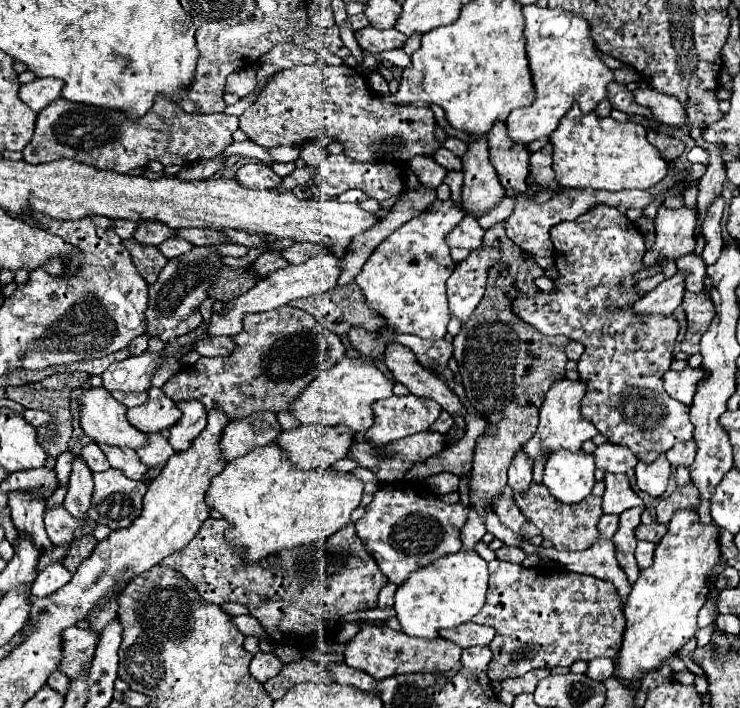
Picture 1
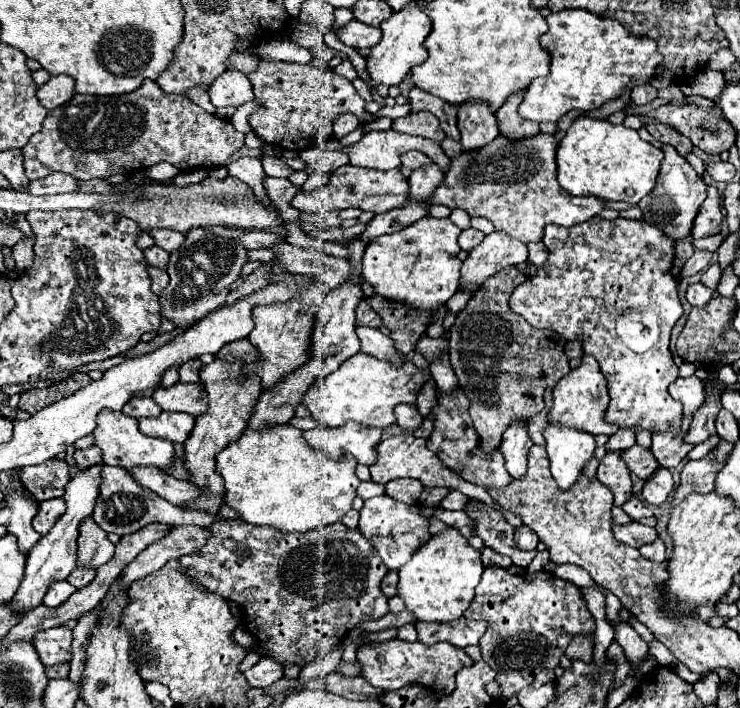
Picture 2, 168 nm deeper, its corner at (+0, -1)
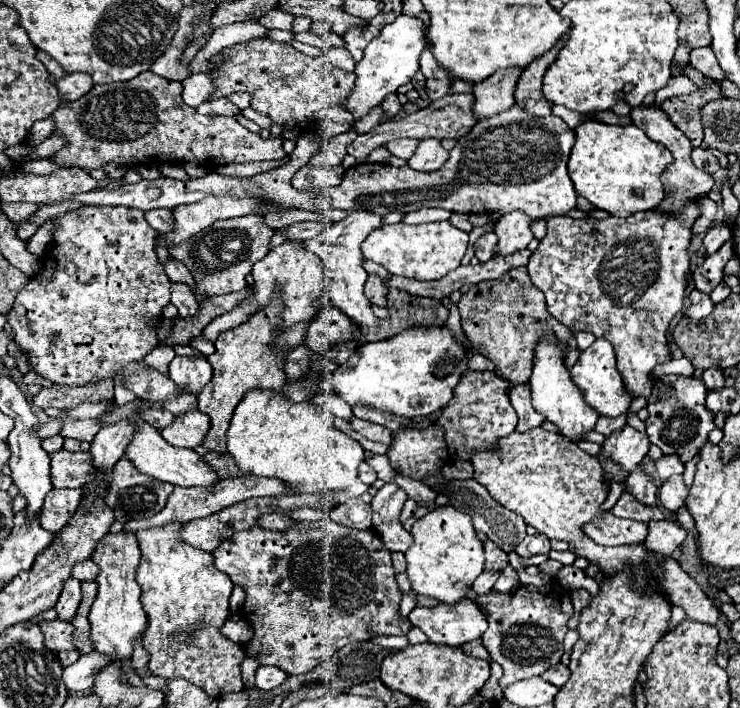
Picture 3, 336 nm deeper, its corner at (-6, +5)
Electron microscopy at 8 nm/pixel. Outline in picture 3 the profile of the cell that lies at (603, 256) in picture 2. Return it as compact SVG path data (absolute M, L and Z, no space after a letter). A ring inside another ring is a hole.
M690 200L690 204L686 204L686 208L682 208L682 212L658 212L658 210L650 210L650 212L636 212L634 216L628 218L614 218L608 216L604 220L596 220L596 218L582 218L582 220L574 220L570 216L552 216L548 220L548 232L546 236L540 240L540 246L536 248L536 252L532 254L530 262L528 262L528 274L534 282L536 288L540 288L546 296L546 304L548 304L548 312L562 324L566 324L572 332L580 332L586 330L590 334L594 334L596 338L604 338L608 342L612 342L614 350L616 350L616 358L618 358L618 370L626 382L626 388L630 390L632 396L652 396L654 384L658 384L658 380L650 380L650 372L654 366L664 364L670 360L670 352L668 352L668 342L666 342L666 332L668 332L668 324L670 320L684 308L684 288L686 288L686 272L690 266L690 258L688 258L688 244L692 238L692 224L696 222L696 218L700 216L700 208L698 208L698 200Z

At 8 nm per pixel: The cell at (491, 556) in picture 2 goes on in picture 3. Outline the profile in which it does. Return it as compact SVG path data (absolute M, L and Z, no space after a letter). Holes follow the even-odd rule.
M484 540L484 552L486 552L484 570L504 570L508 566L508 554L500 550L494 542Z

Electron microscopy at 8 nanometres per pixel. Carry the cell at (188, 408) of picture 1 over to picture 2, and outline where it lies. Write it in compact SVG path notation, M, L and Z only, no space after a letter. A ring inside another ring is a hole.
M174 384L170 388L154 390L152 398L160 404L162 410L170 412L188 412L200 416L208 410L208 394L198 384Z

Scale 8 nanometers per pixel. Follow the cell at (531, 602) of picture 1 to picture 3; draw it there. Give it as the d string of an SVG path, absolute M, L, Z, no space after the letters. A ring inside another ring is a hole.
M528 584L520 586L512 594L488 592L486 596L476 596L476 602L488 610L490 626L482 634L482 644L490 658L504 670L500 680L502 688L530 676L540 676L550 666L560 662L564 654L562 640L568 632L568 620L574 614L570 594L572 592L560 584L546 584L540 588Z

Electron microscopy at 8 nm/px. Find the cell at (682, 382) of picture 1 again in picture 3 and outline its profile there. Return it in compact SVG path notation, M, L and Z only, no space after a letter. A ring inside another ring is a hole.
M664 376L660 382L668 386L670 392L660 392L658 386L654 386L654 396L646 406L650 412L646 432L650 442L656 444L664 454L678 454L682 462L688 462L700 454L700 448L708 442L708 434L716 428L714 414L706 410L706 386L702 380L688 376Z

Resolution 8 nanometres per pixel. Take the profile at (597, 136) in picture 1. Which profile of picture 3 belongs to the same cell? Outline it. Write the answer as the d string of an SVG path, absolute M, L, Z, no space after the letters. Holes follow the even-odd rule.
M588 120L576 128L576 144L568 160L568 176L574 190L594 208L626 218L640 210L654 210L662 202L666 192L660 174L668 164L672 164L670 152L662 144L652 142L634 124L610 126Z

